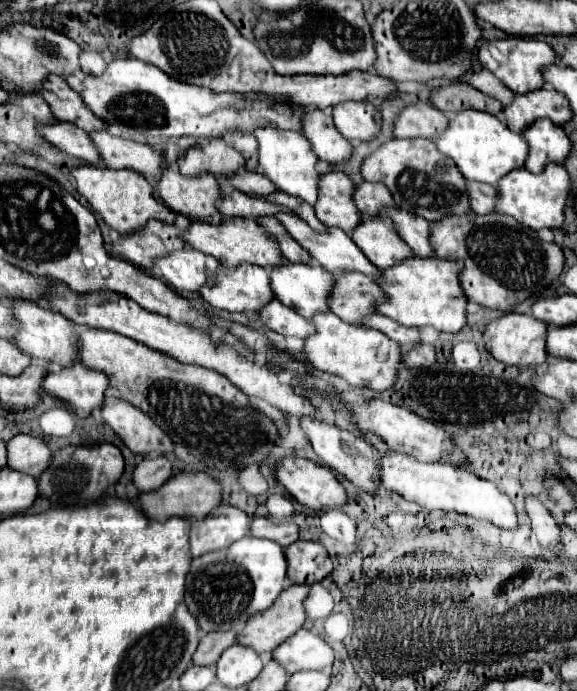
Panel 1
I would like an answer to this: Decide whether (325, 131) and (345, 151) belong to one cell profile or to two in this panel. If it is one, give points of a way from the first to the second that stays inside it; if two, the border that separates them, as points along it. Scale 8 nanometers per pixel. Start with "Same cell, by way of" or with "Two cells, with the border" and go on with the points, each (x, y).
Same cell, by way of (333, 151)

